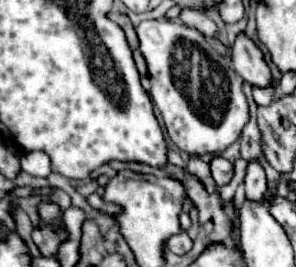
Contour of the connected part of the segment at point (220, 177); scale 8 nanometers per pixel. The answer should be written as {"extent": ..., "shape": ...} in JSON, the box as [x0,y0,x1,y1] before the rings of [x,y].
{"extent":[209,157,233,185],"shape":[[[213,157],[209,165],[211,165],[211,175],[217,185],[225,185],[231,181],[231,177],[233,177],[233,163],[231,161],[227,161],[223,157]]]}

